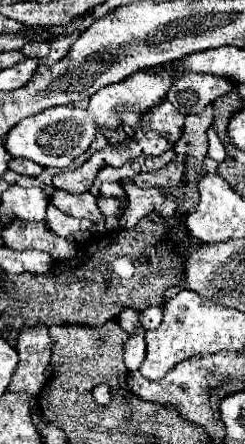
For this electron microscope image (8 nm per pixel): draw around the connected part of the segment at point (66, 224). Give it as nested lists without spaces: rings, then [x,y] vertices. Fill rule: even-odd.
[[[53,203],[47,205],[45,223],[47,223],[49,231],[53,231],[59,237],[73,237],[79,229],[87,229],[87,231],[91,229],[91,221],[83,221],[83,219],[69,217],[69,215],[61,213]]]

